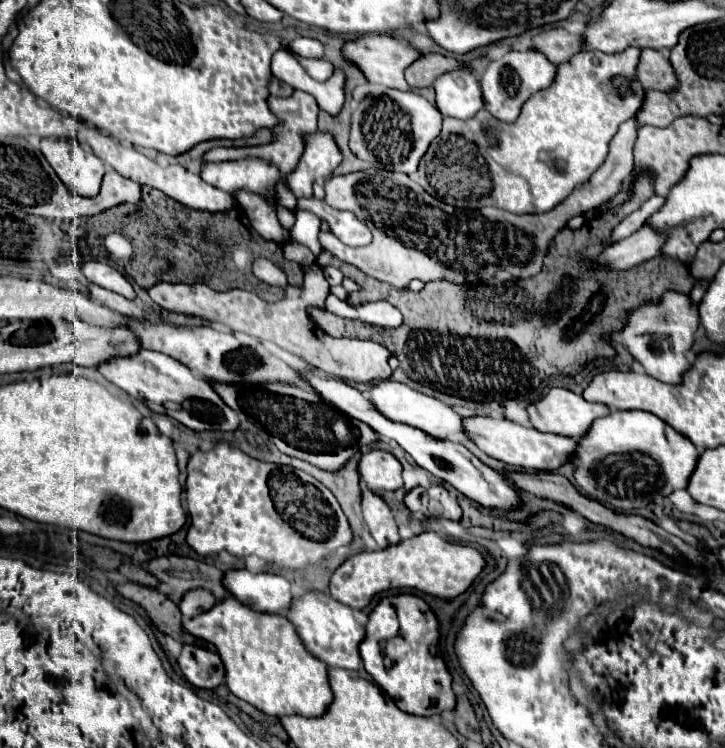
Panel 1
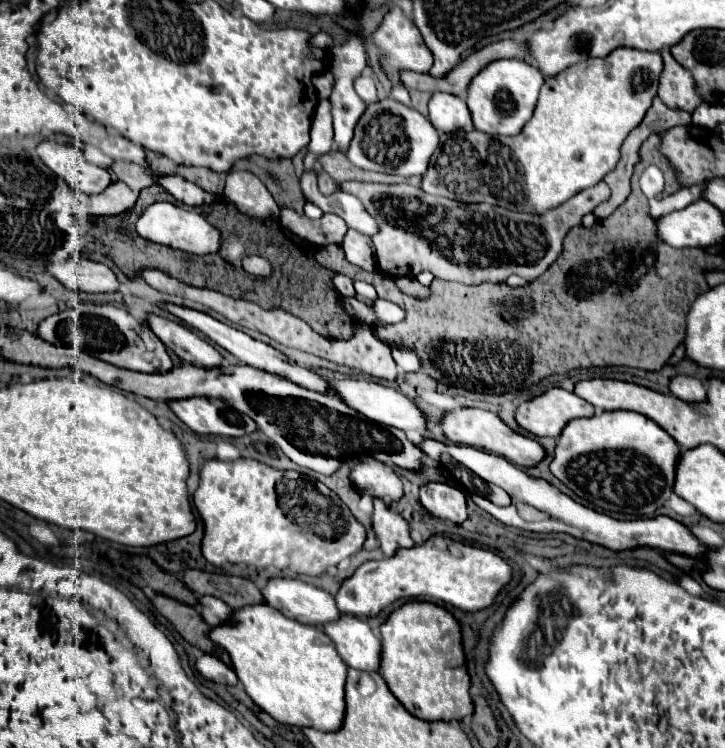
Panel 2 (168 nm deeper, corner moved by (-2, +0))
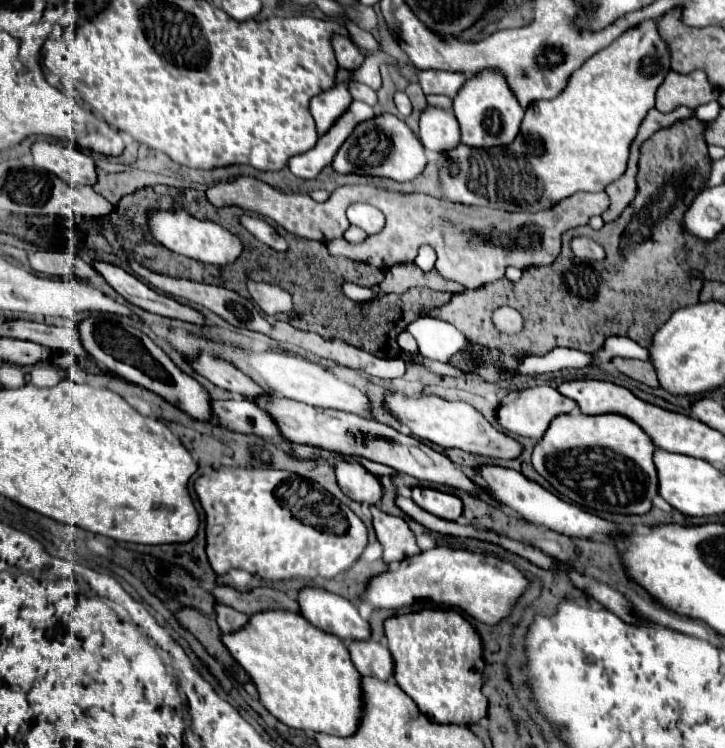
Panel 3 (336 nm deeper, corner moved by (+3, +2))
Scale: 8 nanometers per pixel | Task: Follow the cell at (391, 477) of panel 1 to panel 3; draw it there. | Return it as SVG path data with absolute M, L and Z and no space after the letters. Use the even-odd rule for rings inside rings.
M336 462L336 480L342 492L356 502L376 504L382 498L380 480L368 474L364 466L358 466L358 462Z

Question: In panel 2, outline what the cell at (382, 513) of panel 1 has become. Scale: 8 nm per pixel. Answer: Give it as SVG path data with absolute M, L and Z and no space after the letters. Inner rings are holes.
M375 498L373 512L373 530L381 542L381 550L385 556L395 556L399 548L413 548L415 542L409 536L409 524L403 516L393 512L383 500Z

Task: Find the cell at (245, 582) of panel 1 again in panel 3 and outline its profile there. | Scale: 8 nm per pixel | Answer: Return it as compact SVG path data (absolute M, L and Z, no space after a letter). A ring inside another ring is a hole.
M302 588L298 592L300 614L316 628L326 630L344 642L366 640L370 626L358 614L356 606L324 588Z

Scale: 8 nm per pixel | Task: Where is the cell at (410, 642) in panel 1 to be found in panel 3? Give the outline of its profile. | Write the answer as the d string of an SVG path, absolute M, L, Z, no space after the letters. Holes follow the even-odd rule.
M420 610L402 616L392 616L384 622L388 648L394 658L394 680L408 694L418 710L430 720L440 724L474 724L486 716L488 700L482 694L482 642L474 626L464 620L456 610Z

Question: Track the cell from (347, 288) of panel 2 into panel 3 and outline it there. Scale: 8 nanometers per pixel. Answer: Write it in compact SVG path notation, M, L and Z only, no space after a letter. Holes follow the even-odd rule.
M344 282L342 284L342 290L344 290L344 294L350 300L373 300L378 296L377 293L374 293L369 288L362 288L362 286L354 284L354 282Z

